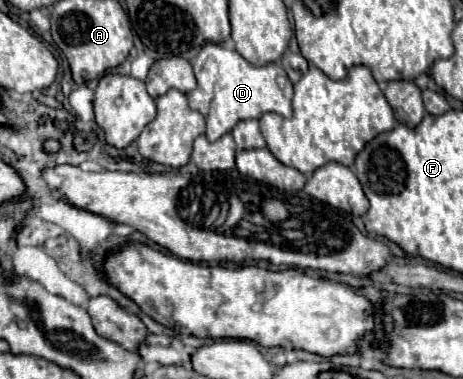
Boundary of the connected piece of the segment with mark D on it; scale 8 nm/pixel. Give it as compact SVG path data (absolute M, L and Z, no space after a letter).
M205 43L193 63L193 71L197 77L197 89L187 93L187 99L189 107L205 117L205 135L209 141L217 141L221 135L231 133L231 129L243 119L259 119L265 113L291 117L293 85L279 63L255 67L237 51L225 49L217 43Z

